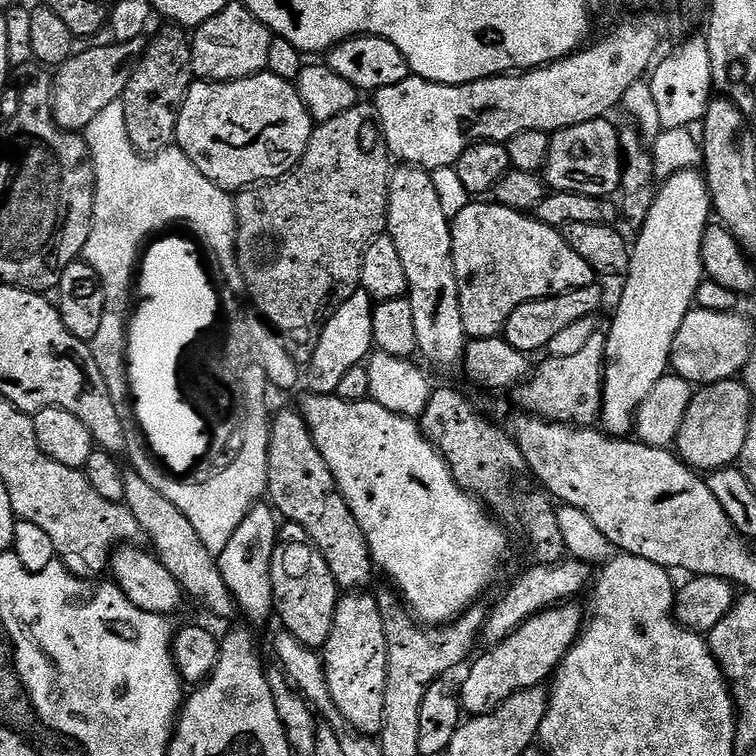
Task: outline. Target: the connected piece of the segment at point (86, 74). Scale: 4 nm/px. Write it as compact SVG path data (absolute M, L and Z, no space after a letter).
M143 39L131 40L129 44L117 44L108 42L105 48L88 48L85 52L77 51L71 55L64 64L55 69L56 74L50 84L52 94L52 117L56 119L56 125L65 128L67 132L83 133L106 110L106 106L117 103L123 97L126 86L132 77L132 71L136 68L136 61L144 54L146 44Z

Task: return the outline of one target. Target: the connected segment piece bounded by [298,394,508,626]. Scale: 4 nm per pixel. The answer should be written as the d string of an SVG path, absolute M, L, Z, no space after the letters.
M308 394L305 397L305 400L298 405L298 411L303 416L310 434L314 438L314 446L318 446L318 454L322 454L326 466L330 466L330 474L334 474L342 498L346 502L346 506L350 506L350 514L354 514L358 526L362 526L362 534L366 534L366 542L372 555L373 565L379 571L381 568L392 579L393 585L391 584L391 587L395 589L401 601L407 605L419 623L425 626L443 626L455 622L467 608L473 607L479 601L476 599L495 582L496 575L500 572L500 563L503 562L504 555L508 552L507 534L500 529L498 521L492 520L493 513L473 493L467 492L454 479L452 471L448 469L448 464L440 457L438 449L420 433L419 423L415 419L394 414L390 410L386 410L386 406L377 404L371 398L358 402L346 402L335 395Z

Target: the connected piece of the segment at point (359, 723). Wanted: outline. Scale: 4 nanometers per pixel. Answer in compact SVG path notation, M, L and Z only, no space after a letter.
M352 590L336 601L330 638L324 643L322 659L330 698L348 723L361 736L379 737L382 730L382 702L386 702L388 651L382 626L380 602L368 590Z

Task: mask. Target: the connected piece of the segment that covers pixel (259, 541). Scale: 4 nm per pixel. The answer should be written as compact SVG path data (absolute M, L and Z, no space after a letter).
M261 502L254 505L250 514L242 518L242 526L234 530L230 542L226 542L226 550L218 553L220 573L226 586L236 599L237 609L245 612L252 620L264 620L274 612L272 603L272 559L278 531L277 513L271 503Z

